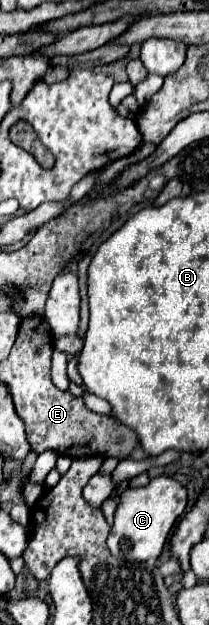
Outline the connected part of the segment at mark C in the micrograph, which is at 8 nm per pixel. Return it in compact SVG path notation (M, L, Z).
M169 476L151 478L147 486L127 488L121 492L115 508L115 522L107 538L107 546L113 556L125 560L157 560L169 540L169 534L187 508L187 490Z

